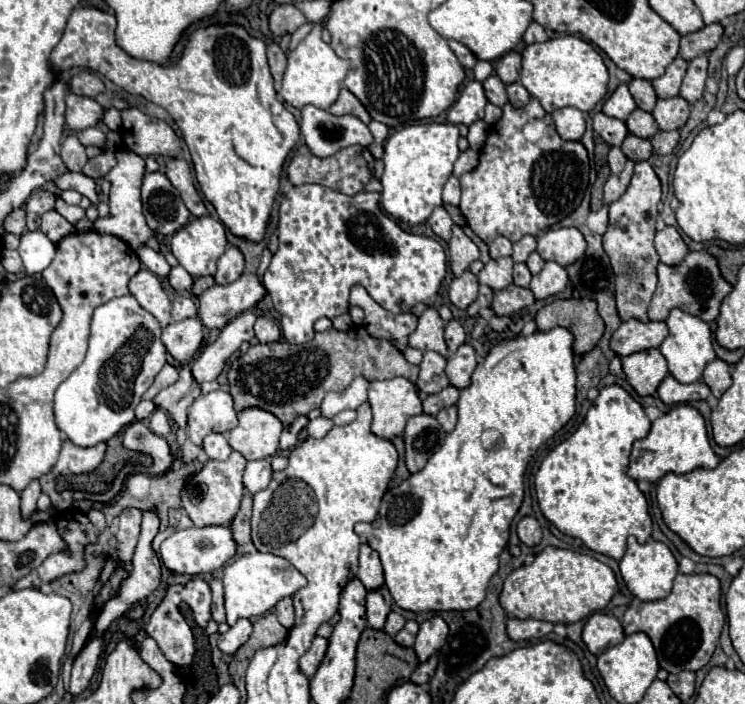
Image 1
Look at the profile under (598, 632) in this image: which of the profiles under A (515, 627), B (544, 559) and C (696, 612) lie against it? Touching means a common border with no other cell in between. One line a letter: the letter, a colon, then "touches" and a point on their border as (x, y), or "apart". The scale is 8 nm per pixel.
A: apart
B: touches (593, 613)
C: touches (622, 628)

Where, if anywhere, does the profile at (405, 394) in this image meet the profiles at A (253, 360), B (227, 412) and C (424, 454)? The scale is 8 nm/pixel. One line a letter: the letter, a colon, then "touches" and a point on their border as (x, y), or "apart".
A: touches (393, 377)
B: apart
C: touches (407, 419)

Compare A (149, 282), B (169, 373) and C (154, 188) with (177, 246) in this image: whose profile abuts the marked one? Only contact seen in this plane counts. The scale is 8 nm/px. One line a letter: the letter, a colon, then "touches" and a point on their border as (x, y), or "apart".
A: apart
B: apart
C: touches (182, 226)

